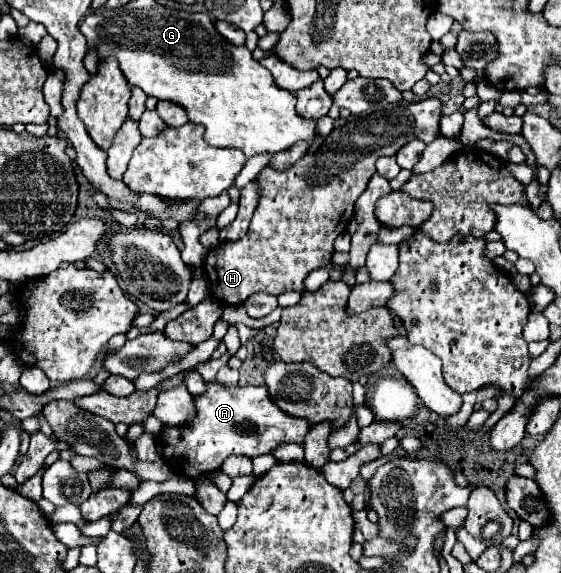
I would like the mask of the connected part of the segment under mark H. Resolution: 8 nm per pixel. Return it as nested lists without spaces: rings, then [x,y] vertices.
[[[433,96],[409,106],[371,112],[341,128],[335,126],[315,154],[301,158],[291,168],[283,172],[263,168],[257,176],[263,192],[247,236],[237,242],[221,242],[207,254],[205,272],[213,296],[231,306],[245,302],[255,292],[273,296],[285,290],[303,292],[303,278],[311,270],[331,264],[333,242],[353,218],[355,200],[365,190],[369,176],[373,176],[375,160],[379,156],[395,156],[411,140],[433,142],[439,136],[441,106],[443,102]]]

